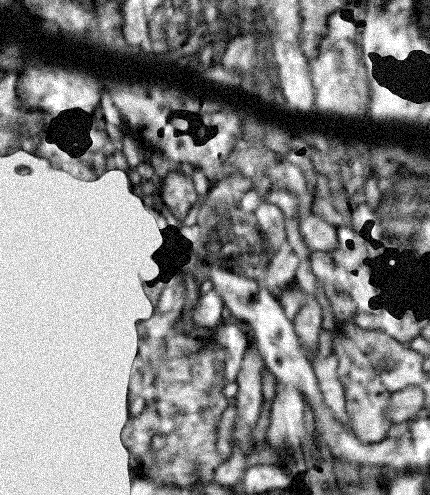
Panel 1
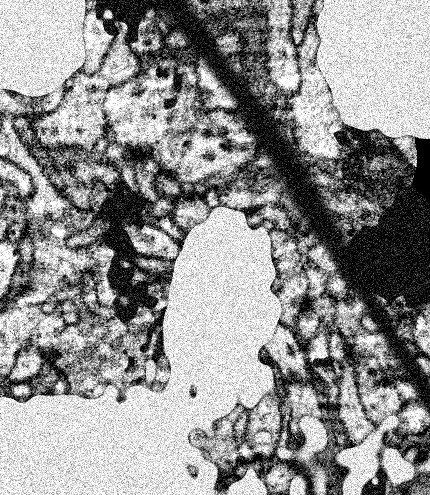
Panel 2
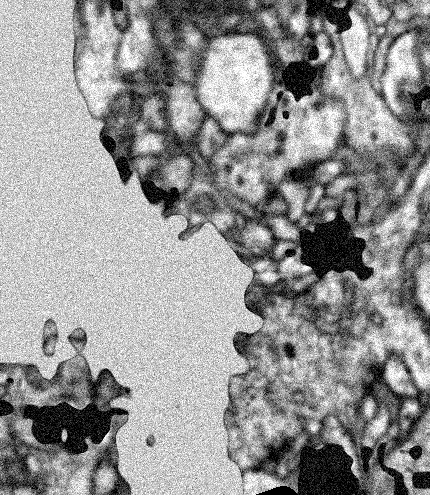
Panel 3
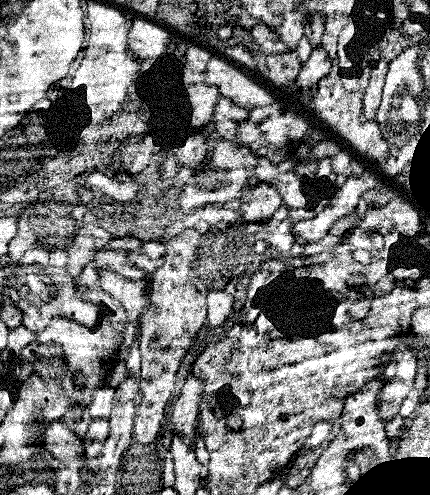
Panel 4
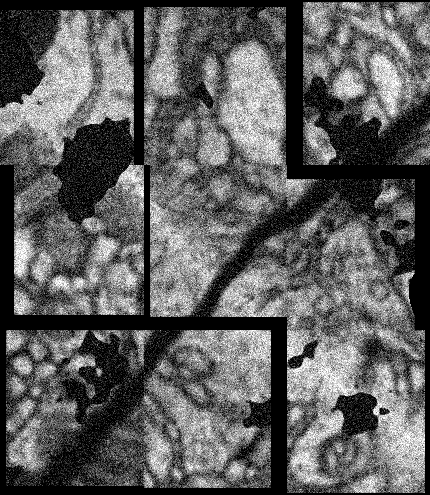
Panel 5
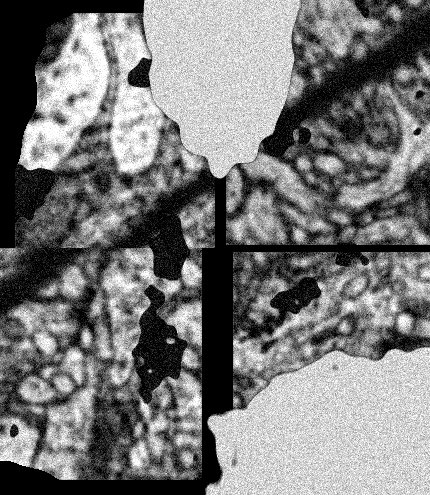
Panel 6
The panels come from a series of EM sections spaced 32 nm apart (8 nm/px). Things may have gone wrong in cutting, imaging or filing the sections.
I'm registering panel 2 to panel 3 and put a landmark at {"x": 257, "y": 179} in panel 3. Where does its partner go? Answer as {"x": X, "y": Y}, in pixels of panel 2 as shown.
{"x": 188, "y": 156}

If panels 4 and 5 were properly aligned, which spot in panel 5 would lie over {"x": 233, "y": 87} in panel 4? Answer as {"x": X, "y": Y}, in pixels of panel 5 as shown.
{"x": 241, "y": 136}

